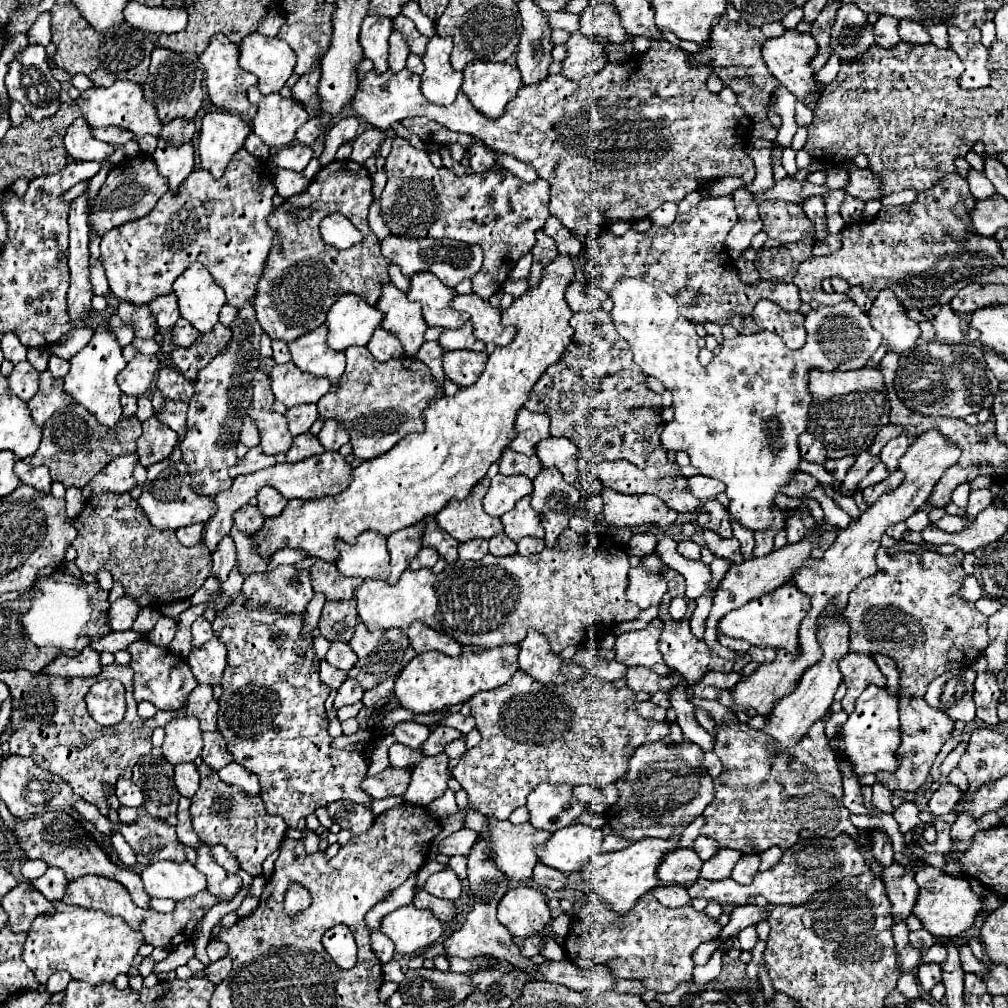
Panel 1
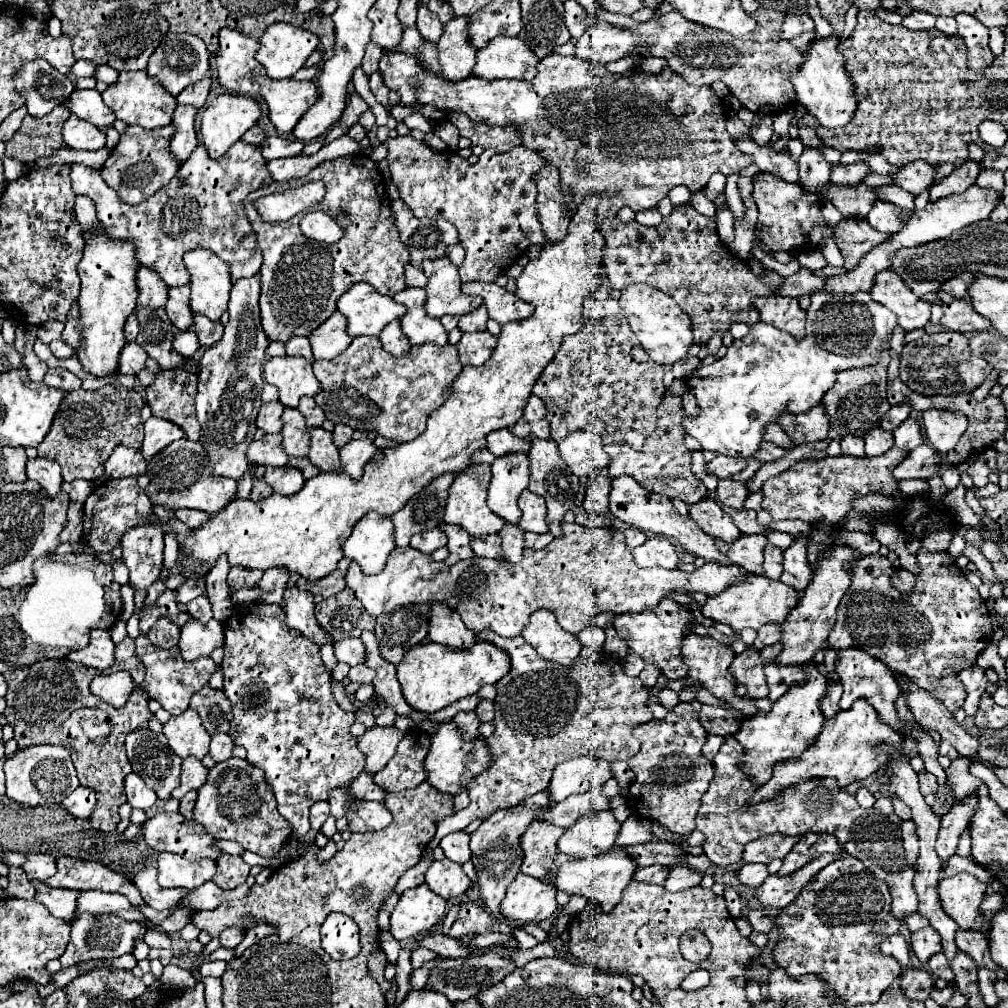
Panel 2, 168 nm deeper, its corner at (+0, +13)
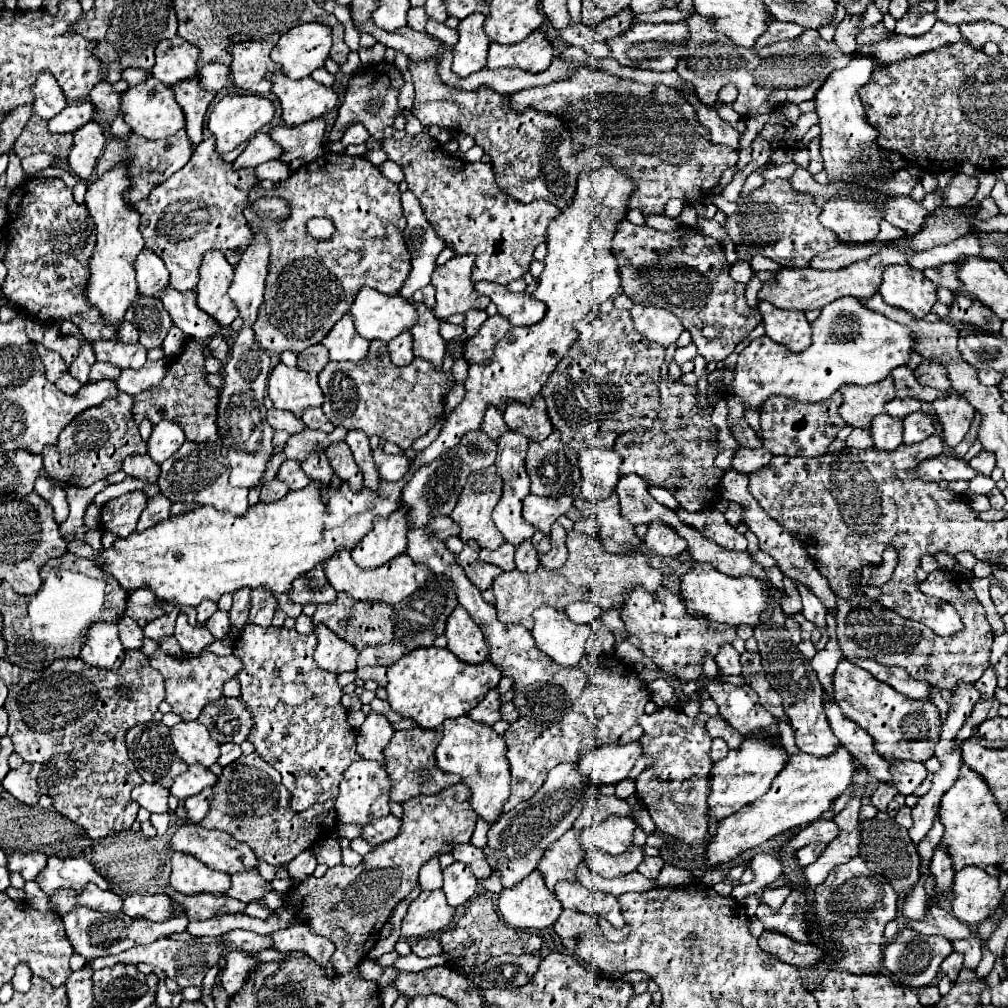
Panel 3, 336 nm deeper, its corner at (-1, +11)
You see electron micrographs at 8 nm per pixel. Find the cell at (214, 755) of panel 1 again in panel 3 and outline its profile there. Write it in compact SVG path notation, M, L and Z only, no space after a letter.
M226 742L220 746L220 758L218 758L218 764L220 766L226 766L234 760L240 758L240 746L238 744L232 744L232 742Z

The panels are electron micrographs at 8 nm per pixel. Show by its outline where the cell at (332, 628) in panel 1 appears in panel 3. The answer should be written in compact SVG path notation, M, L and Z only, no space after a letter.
M338 592L338 598L334 602L318 606L318 610L316 610L316 614L314 614L312 620L326 624L336 636L340 636L342 640L346 640L354 648L364 648L364 646L392 642L394 630L392 630L392 624L390 624L390 614L392 614L390 606L354 600L350 594Z

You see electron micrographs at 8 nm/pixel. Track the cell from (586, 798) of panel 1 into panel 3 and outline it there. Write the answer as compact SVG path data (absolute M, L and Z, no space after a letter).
M630 777L621 780L615 786L615 795L623 800L626 800L629 796L633 795L635 791L635 781Z

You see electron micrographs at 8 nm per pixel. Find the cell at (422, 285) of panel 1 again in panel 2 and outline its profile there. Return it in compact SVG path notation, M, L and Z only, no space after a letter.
M449 256L439 260L425 260L423 272L429 278L425 288L425 310L431 318L441 318L445 314L463 316L481 306L481 296L467 296L461 292L459 272Z

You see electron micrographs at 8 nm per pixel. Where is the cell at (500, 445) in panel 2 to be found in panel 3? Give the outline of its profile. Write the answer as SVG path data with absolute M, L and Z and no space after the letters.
M488 408L486 410L486 416L484 416L484 422L482 422L482 430L492 438L492 440L500 440L502 434L508 432L508 426L502 418L502 414L496 410L496 408Z

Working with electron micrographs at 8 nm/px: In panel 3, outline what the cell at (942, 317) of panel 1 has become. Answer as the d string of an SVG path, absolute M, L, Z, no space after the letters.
M958 294L954 298L954 302L950 304L950 314L948 320L952 324L974 324L982 330L990 330L990 332L1000 332L1000 320L994 316L994 312L990 312L984 304L978 304L978 300L970 298L970 296L962 296Z

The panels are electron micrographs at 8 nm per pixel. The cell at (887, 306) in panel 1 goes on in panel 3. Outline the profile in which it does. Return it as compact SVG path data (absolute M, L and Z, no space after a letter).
M888 266L878 292L886 304L910 312L916 320L922 320L936 302L934 284L910 266Z

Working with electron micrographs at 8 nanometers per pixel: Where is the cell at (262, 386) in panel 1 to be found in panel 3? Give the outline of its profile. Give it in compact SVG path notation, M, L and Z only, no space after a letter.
M314 450L312 454L306 456L306 460L300 462L300 466L306 472L306 476L310 476L310 480L316 480L324 488L328 488L330 478L332 478L334 472L332 472L332 468L330 468L330 464L328 464L328 460L324 456L324 450L318 450L318 452Z

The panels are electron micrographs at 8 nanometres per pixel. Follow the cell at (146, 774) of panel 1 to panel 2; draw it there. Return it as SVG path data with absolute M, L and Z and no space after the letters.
M149 728L133 730L127 734L125 750L127 750L127 758L133 766L133 772L139 774L145 780L145 784L157 792L159 800L169 800L171 790L179 786L179 774L181 774L181 762L183 760L177 754L173 754L173 750L167 744L165 734L163 732L151 732Z

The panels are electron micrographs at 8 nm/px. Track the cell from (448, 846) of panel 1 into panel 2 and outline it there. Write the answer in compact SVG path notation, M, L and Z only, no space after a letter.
M453 832L449 836L445 836L441 840L441 850L445 852L445 856L453 862L459 862L459 864L465 864L471 860L471 850L469 850L469 834L465 832Z

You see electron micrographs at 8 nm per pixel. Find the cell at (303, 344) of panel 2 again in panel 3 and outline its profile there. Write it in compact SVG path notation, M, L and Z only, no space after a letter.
M312 344L304 352L298 354L298 368L300 370L314 370L320 372L328 362L326 348L322 344Z

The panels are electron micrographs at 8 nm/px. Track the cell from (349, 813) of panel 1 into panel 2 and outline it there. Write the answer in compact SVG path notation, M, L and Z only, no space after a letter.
M359 802L359 808L355 812L347 812L349 828L351 832L375 832L383 830L391 824L391 814L381 802Z

